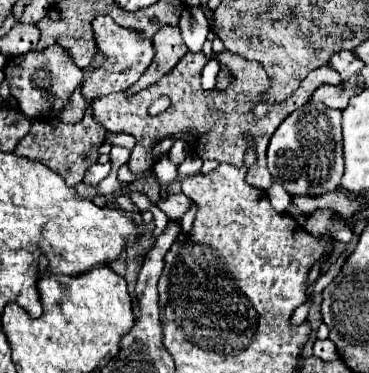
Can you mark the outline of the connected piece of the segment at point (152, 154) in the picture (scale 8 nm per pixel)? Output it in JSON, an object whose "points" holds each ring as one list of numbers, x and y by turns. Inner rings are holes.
{"points":[[228,50,220,52,220,54,212,54,212,58,224,66,230,68,232,72,232,80,230,86,226,90,204,90,200,84,202,78,202,68,206,64,206,56,204,54,192,54,186,52,184,58,180,58,178,66,164,74,164,78,160,78,160,82,154,82,152,86,148,86,148,90,140,90,136,94,108,94,106,98,96,98,96,102,92,102,92,116,96,118,96,122,100,122,106,128,118,128,122,132,128,132,136,138,136,146,132,150,132,158,128,160,128,168,130,172,140,178,144,172,152,170,154,160,160,160,162,156,166,156,170,152,170,148,174,146,176,140,184,140,192,152,196,152,202,160,216,160,216,162,226,162,226,164,234,164,236,168,244,166,244,136,252,134,256,140,256,154,258,160,254,164,252,170,246,172,246,182,254,188,260,190,268,190,272,186,272,178,270,172,266,168,266,148,270,142,270,136,274,134,274,130,282,124,282,120,298,110,300,106,304,106,308,102,308,96,312,94,312,90,316,90,320,84,340,84,342,78,340,74,330,66,320,66,316,70,312,70,300,84,300,88,292,92,292,95,286,102,276,104,268,116,264,116,262,120,256,120,250,112,248,102,256,102,260,98,262,92,268,90,268,76,264,72,264,68,258,62,248,62],[168,96,170,98,170,108,158,116,150,116,148,108,152,106,152,102,156,98]]}

